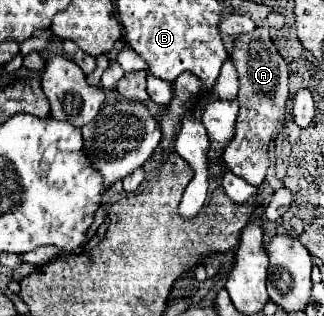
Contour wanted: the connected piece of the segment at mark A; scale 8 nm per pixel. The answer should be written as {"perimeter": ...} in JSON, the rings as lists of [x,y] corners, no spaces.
{"perimeter":[[[255,28],[251,34],[241,34],[233,42],[229,58],[239,74],[239,120],[235,140],[223,152],[223,162],[233,174],[259,186],[267,176],[271,144],[279,134],[283,134],[287,124],[289,68],[273,46],[267,28]]]}

